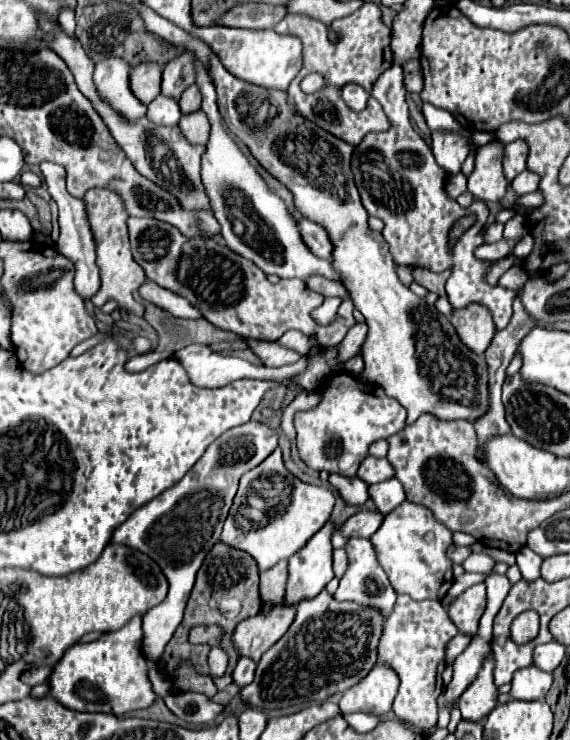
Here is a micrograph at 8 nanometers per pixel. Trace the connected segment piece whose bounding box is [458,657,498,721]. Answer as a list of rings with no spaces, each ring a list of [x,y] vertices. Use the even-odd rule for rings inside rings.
[[[484,659],[476,679],[468,685],[468,689],[458,699],[458,709],[462,711],[462,719],[478,721],[484,719],[496,707],[496,685],[494,685],[494,659]]]

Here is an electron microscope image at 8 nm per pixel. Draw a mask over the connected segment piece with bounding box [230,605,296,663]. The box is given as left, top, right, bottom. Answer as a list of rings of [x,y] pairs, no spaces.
[[[276,605],[268,613],[248,617],[236,625],[232,631],[232,645],[240,657],[248,657],[254,663],[288,631],[294,621],[294,607]]]

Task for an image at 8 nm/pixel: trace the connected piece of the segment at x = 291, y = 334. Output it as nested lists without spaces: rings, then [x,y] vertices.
[[[286,331],[280,339],[278,339],[278,343],[282,343],[282,347],[288,347],[288,349],[294,349],[294,351],[298,351],[300,355],[306,355],[308,353],[308,337],[304,335],[304,333],[300,333],[300,331]]]

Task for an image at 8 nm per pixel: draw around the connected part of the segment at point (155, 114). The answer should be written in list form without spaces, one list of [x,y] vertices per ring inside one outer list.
[[[158,95],[150,105],[148,105],[148,119],[152,119],[152,123],[160,123],[160,125],[176,125],[178,119],[182,117],[178,101],[176,99],[168,99]]]

